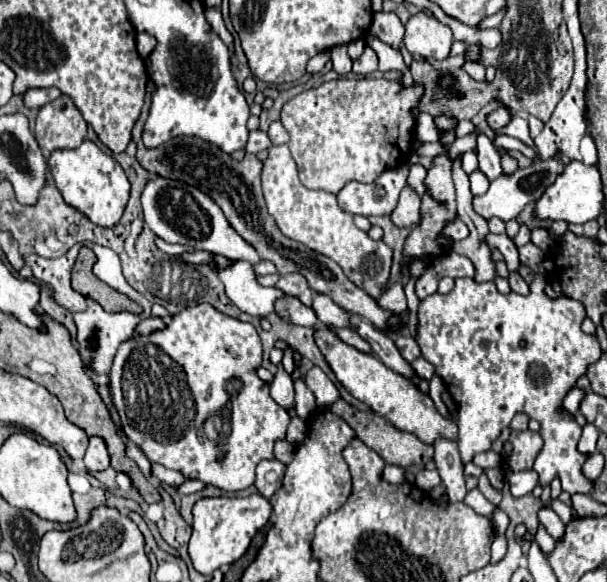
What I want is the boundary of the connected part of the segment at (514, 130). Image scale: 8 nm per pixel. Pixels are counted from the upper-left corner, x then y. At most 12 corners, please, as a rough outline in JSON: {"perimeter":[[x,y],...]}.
{"perimeter":[[516,114],[504,130],[526,146],[534,148],[534,140],[528,134],[528,122]]}

